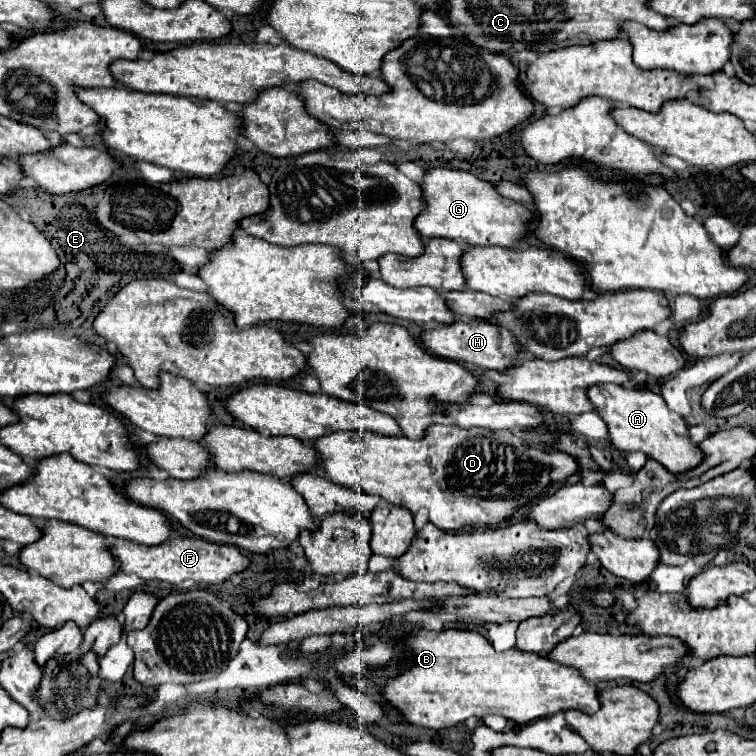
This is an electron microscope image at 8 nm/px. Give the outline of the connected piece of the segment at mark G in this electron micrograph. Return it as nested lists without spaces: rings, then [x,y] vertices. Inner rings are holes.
[[[430,166],[424,170],[424,180],[422,180],[420,188],[422,188],[422,200],[424,200],[426,208],[424,208],[424,212],[420,212],[414,218],[414,228],[418,230],[418,234],[422,238],[436,238],[438,236],[438,238],[458,240],[458,242],[464,242],[470,246],[488,246],[488,244],[512,246],[516,240],[520,240],[524,236],[524,232],[528,230],[526,224],[534,216],[532,210],[528,210],[524,204],[518,204],[514,200],[500,196],[490,182],[476,178],[474,174],[470,174],[466,170]]]

